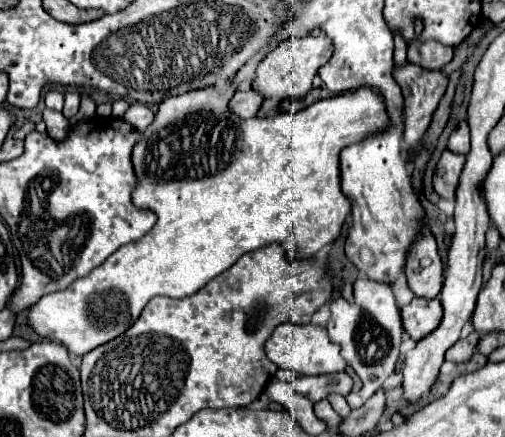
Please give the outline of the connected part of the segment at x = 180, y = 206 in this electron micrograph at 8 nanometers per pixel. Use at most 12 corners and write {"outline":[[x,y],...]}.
{"outline":[[372,89],[240,121],[168,97],[134,147],[146,237],[32,305],[84,355],[238,257],[332,243]]}

